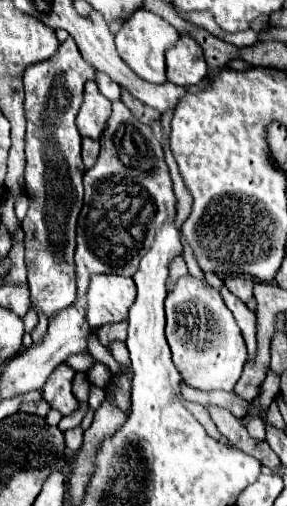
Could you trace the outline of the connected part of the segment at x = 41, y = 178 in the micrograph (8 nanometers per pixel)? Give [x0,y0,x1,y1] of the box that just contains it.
[21,37,95,317]

